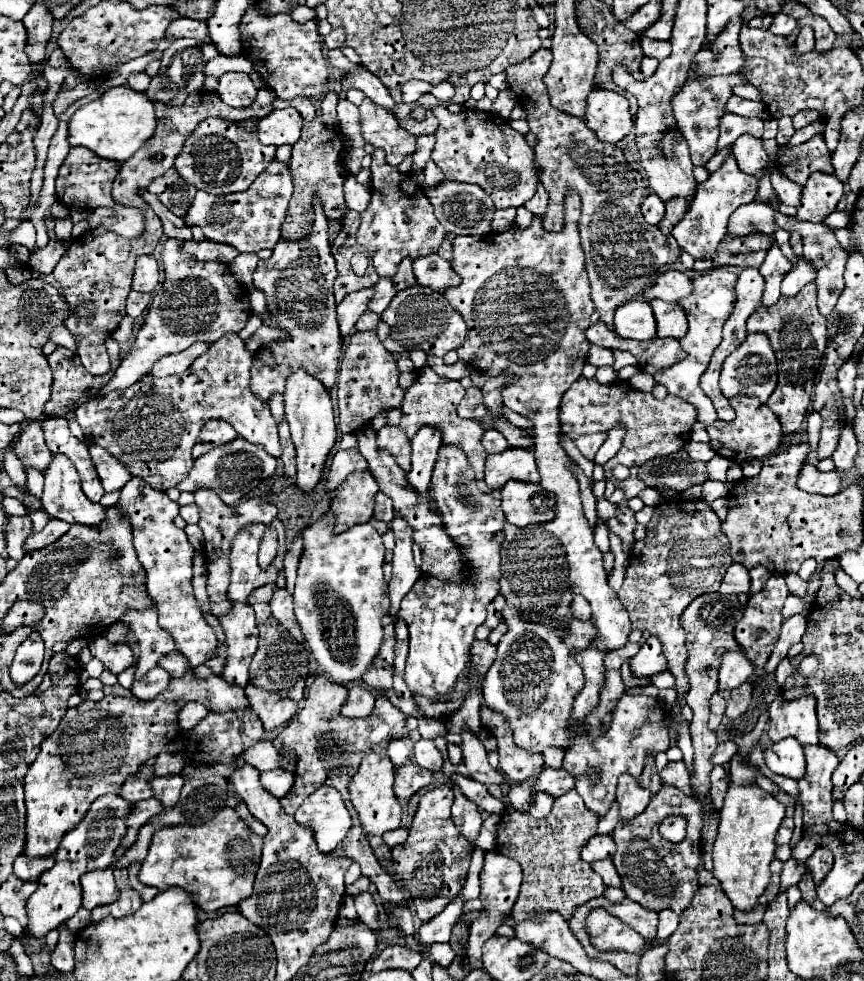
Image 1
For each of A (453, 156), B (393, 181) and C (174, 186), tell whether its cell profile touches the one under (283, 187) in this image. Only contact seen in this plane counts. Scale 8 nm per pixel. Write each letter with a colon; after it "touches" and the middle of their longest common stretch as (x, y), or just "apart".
A: apart
B: apart
C: touches (190, 204)

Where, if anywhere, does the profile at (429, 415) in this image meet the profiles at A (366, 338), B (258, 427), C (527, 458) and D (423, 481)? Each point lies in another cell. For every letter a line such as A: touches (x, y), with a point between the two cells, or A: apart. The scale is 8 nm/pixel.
A: touches (403, 399)
B: apart
C: touches (484, 466)
D: touches (430, 427)

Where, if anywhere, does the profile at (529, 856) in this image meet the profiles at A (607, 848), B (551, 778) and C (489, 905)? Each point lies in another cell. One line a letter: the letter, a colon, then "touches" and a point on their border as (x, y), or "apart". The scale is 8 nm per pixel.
A: touches (580, 850)
B: touches (563, 793)
C: touches (521, 874)

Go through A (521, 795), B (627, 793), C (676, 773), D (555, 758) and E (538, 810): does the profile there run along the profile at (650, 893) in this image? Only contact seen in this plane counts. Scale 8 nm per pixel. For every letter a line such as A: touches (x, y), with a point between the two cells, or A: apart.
A: apart
B: touches (638, 813)
C: touches (677, 788)
D: apart
E: apart

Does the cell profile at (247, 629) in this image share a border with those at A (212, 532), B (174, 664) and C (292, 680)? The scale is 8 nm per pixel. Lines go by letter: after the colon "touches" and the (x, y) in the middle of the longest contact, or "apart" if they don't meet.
A: touches (227, 613)
B: apart
C: touches (257, 639)

